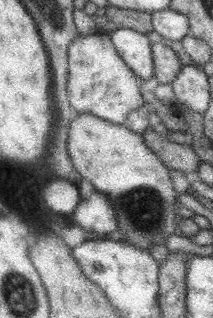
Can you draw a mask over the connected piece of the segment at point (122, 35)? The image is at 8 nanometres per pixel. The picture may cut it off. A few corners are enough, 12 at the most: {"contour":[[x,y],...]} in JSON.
{"contour":[[129,28],[110,33],[125,64],[142,79],[154,77],[147,34]]}

